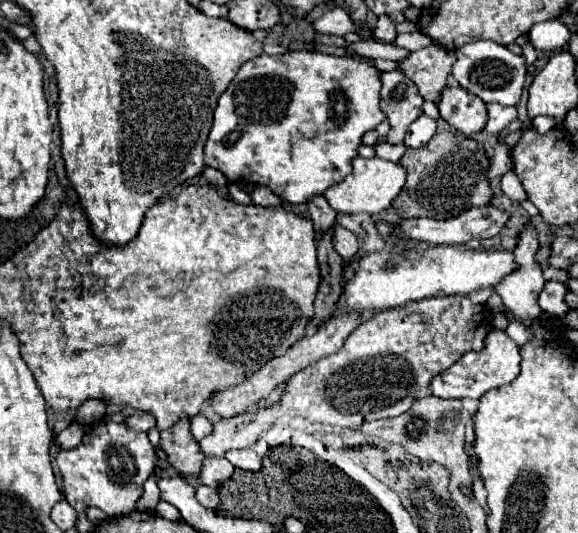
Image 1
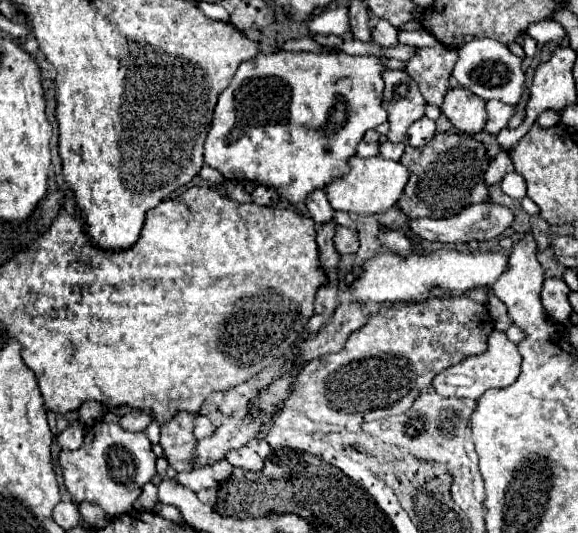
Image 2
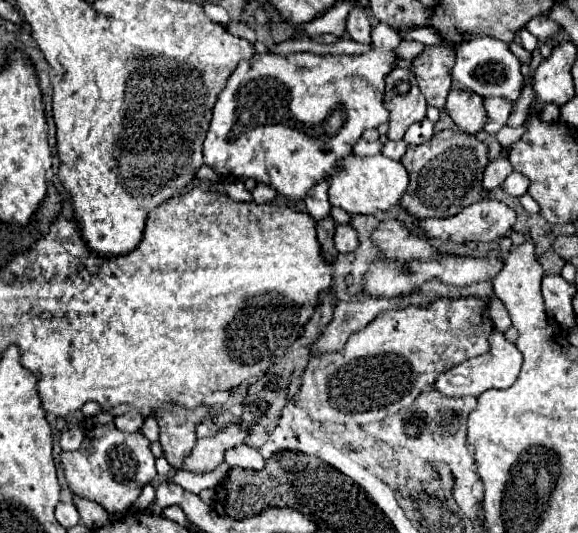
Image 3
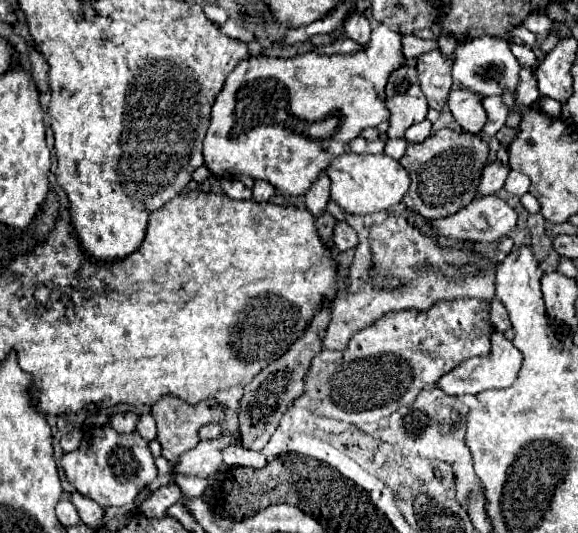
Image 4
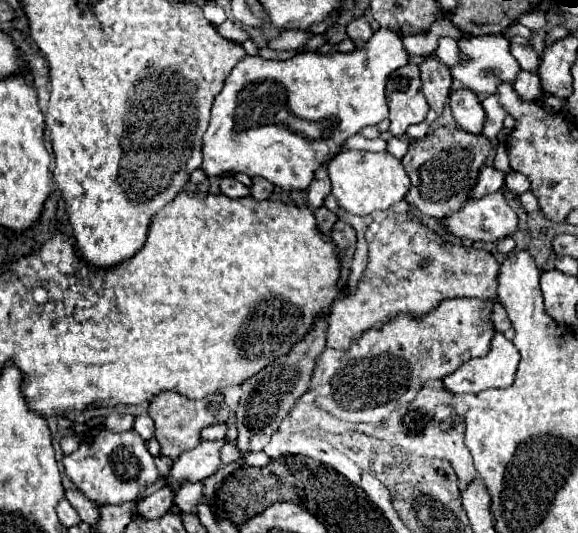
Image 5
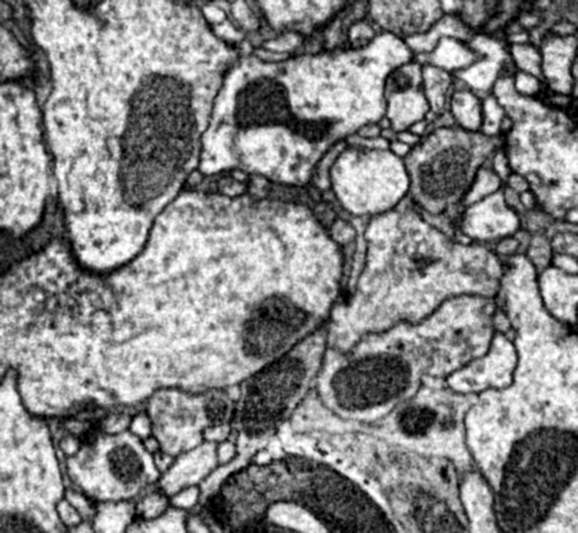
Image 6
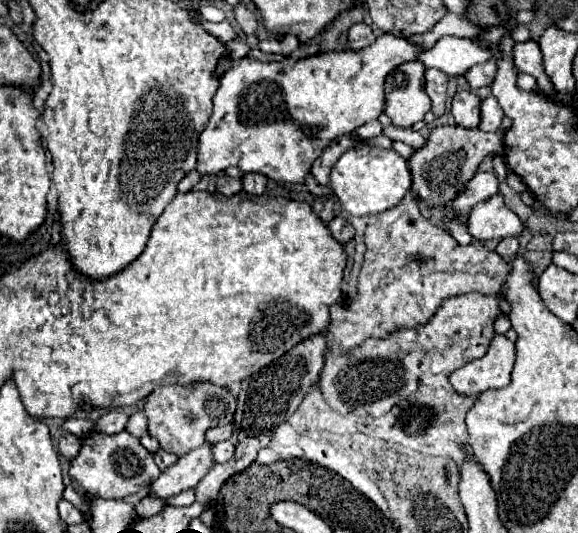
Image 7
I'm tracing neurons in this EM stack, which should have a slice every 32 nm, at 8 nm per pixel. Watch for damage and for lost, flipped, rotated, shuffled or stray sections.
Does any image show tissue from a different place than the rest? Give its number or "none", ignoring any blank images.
none

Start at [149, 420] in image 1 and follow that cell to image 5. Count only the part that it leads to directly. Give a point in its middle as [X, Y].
[119, 423]

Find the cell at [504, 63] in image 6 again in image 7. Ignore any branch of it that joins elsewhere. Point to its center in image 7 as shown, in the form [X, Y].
[480, 76]

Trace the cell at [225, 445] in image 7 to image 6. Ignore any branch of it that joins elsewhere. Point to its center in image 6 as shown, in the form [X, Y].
[227, 451]

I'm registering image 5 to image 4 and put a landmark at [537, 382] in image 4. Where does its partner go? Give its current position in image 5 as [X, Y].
[537, 382]

